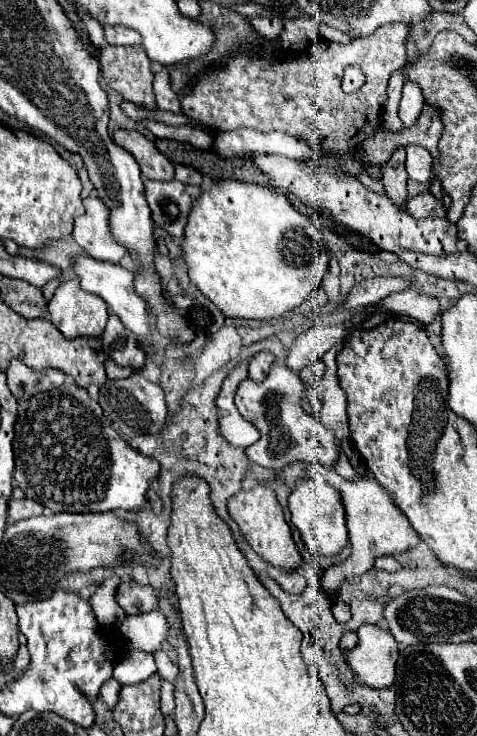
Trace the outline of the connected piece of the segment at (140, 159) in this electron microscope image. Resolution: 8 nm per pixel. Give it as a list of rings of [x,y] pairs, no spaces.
[[[118,130],[114,132],[114,142],[134,156],[144,178],[162,180],[162,182],[174,178],[174,166],[168,162],[164,154],[160,154],[154,142],[144,134],[136,130]]]

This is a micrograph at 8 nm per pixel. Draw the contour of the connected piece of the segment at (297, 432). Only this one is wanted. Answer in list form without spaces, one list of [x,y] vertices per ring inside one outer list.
[[[274,364],[270,368],[270,374],[264,382],[256,384],[252,380],[244,380],[238,386],[236,394],[236,406],[240,414],[252,422],[260,430],[260,440],[246,448],[246,456],[252,464],[258,464],[262,468],[270,468],[274,472],[284,470],[290,462],[318,462],[326,468],[334,468],[338,462],[338,444],[332,428],[326,428],[316,414],[310,414],[302,408],[302,398],[308,398],[312,404],[312,410],[318,412],[322,408],[322,398],[314,394],[314,388],[308,388],[308,384],[290,368]]]

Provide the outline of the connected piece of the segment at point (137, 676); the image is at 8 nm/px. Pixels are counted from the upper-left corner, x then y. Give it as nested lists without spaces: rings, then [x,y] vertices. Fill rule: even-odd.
[[[132,650],[130,654],[122,654],[120,660],[114,666],[112,676],[120,682],[120,684],[138,684],[146,678],[150,678],[156,672],[156,662],[152,654],[140,652],[140,650]]]

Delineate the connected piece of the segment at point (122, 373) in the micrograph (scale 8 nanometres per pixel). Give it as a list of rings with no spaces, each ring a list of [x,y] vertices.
[[[112,360],[105,362],[106,375],[109,380],[123,379],[131,376],[135,370],[133,368],[120,368]]]

